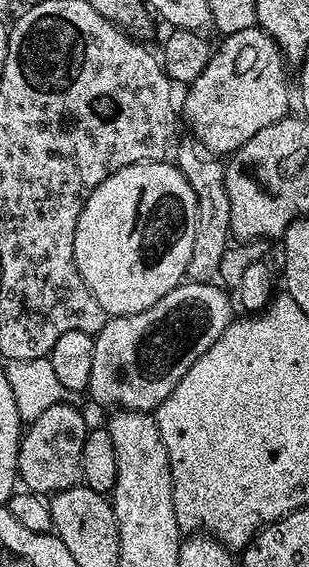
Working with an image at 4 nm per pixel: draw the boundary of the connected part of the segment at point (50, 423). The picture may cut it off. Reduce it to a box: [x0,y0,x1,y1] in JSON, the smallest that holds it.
[16,403,89,495]

